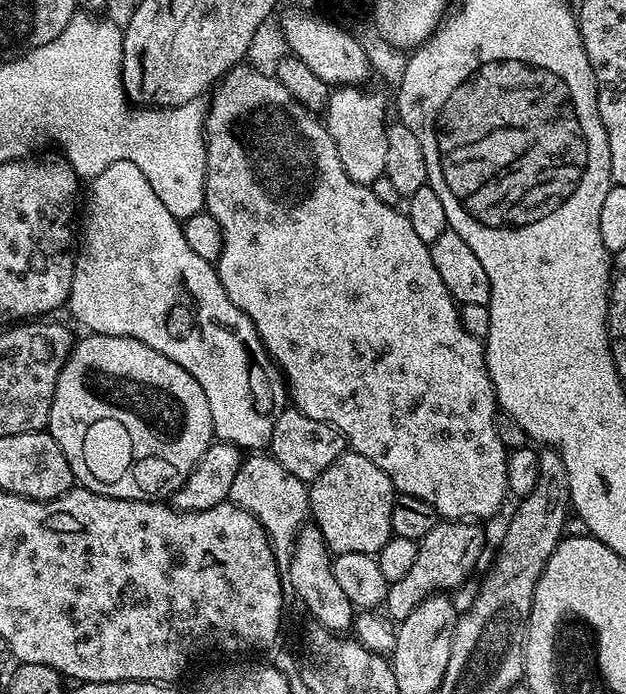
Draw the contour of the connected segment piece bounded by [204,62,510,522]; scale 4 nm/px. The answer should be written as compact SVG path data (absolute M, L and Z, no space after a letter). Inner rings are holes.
M241 62L224 73L218 84L220 93L213 104L207 105L204 117L204 206L222 230L224 245L214 267L230 302L234 302L234 306L254 322L264 349L284 374L288 395L297 412L337 428L344 435L347 447L362 454L362 458L370 458L370 462L390 478L399 495L430 502L437 517L445 521L485 522L503 506L504 499L509 499L510 452L498 438L496 391L490 382L482 341L464 328L460 321L460 308L450 290L446 290L446 282L442 282L434 266L434 258L430 258L430 246L418 238L414 226L410 226L410 218L399 207L386 206L386 202L379 200L369 185L354 182L354 178L346 174L342 158L338 158L338 146L334 146L334 138L330 138L328 128L317 113L302 106L302 102L298 102L298 98L294 98L294 94L290 94L275 75L268 73L267 76L246 65Z

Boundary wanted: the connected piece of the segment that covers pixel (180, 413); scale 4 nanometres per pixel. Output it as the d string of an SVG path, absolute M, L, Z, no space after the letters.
M95 334L85 335L85 340L77 339L72 346L71 354L66 358L62 370L58 374L58 382L54 390L54 398L50 406L50 418L46 429L54 442L66 454L66 462L70 462L70 470L75 483L82 488L89 488L92 492L106 494L110 498L122 498L123 500L154 500L171 497L173 492L184 485L186 478L194 470L198 458L206 454L206 450L214 443L212 419L210 418L210 402L206 402L206 390L190 378L178 362L170 362L166 354L158 354L158 350L150 350L146 342L138 342L133 336L98 336Z

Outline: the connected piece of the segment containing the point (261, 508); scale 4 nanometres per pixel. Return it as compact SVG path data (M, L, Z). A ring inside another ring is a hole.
M252 454L245 457L234 476L229 501L246 509L258 518L260 525L266 530L276 562L282 568L291 560L291 552L296 543L296 536L307 521L308 489L305 481L295 478L285 467L282 467L268 454Z

